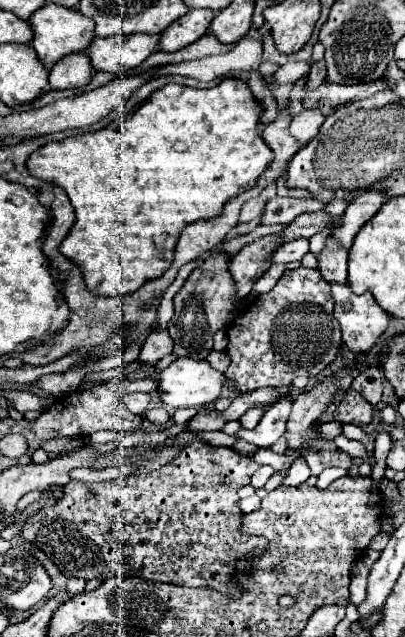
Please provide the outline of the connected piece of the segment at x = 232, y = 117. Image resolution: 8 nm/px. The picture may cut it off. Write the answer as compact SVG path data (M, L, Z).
M226 76L218 86L208 88L208 90L196 90L196 88L188 88L188 86L180 86L180 84L168 84L164 88L158 88L156 92L152 92L130 116L126 116L122 120L114 120L106 128L102 128L98 132L70 136L70 138L64 138L62 142L50 142L50 144L38 148L28 158L26 166L28 166L30 174L34 178L40 178L40 180L48 182L48 184L60 186L68 194L70 202L74 206L76 222L70 228L70 232L64 238L64 242L60 244L60 252L68 260L72 260L74 264L80 266L82 276L84 276L84 282L86 282L86 286L88 286L88 290L92 294L96 294L96 296L124 296L124 294L132 294L146 280L152 280L152 278L162 276L170 268L170 264L172 264L174 246L176 246L178 236L180 236L180 232L182 232L182 228L186 224L196 222L196 220L208 220L208 218L218 216L222 212L222 206L230 198L234 198L236 194L240 194L244 190L250 190L254 186L254 182L258 180L258 176L268 168L268 164L274 158L270 146L260 136L260 128L258 128L260 114L262 114L262 106L254 100L248 84L242 82L240 78Z

